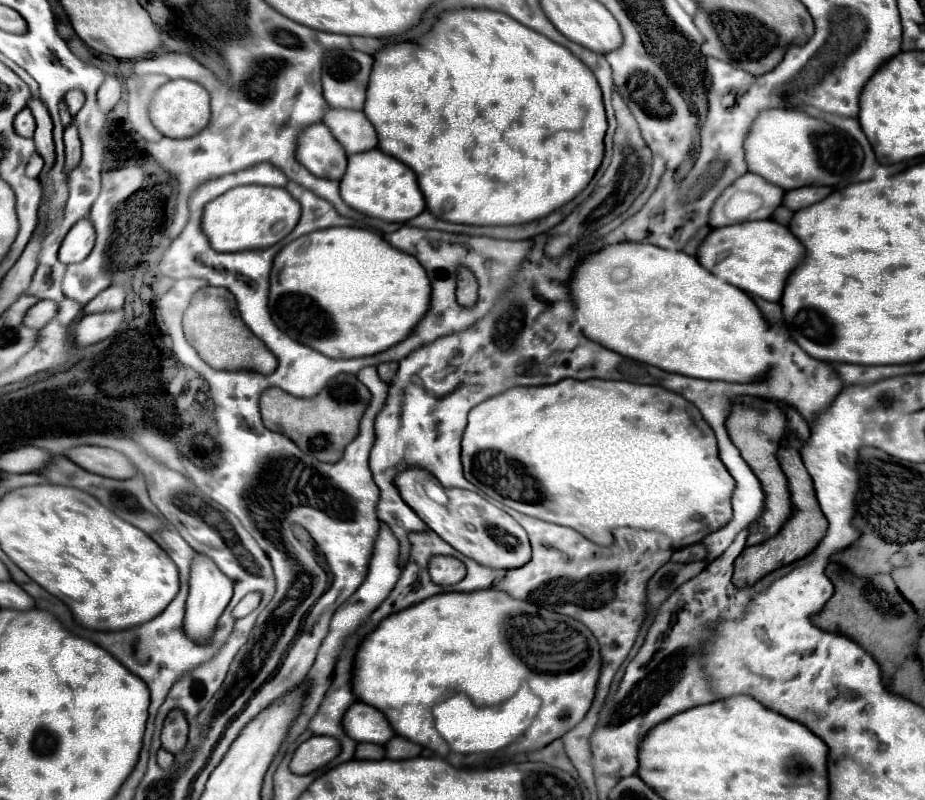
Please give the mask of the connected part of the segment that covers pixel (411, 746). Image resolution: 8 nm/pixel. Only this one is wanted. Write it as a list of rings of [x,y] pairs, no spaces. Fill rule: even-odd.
[[[394,736],[394,738],[390,738],[390,742],[384,744],[384,750],[386,750],[386,758],[402,760],[402,758],[418,756],[422,748],[418,744],[414,744],[414,742],[408,742],[402,736]]]

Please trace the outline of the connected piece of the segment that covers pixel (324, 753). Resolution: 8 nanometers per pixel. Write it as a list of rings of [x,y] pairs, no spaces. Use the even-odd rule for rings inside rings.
[[[312,736],[296,748],[296,752],[290,760],[290,772],[310,774],[310,772],[326,766],[336,756],[338,756],[338,742],[334,742],[334,738]]]

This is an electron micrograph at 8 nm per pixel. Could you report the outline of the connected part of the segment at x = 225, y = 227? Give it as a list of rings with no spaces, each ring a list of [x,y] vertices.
[[[238,186],[208,202],[202,212],[202,232],[208,236],[210,246],[218,252],[256,250],[280,242],[298,224],[300,204],[288,194],[286,188],[276,186]]]

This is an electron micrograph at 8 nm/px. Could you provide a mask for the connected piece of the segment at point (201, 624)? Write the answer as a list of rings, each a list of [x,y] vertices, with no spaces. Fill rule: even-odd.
[[[196,552],[192,560],[190,596],[186,602],[186,618],[184,618],[186,634],[190,634],[190,638],[194,638],[196,642],[206,642],[206,638],[210,638],[210,634],[214,632],[214,626],[224,608],[228,606],[232,594],[234,594],[234,582],[224,572],[220,572],[220,568],[214,564],[212,558]]]

